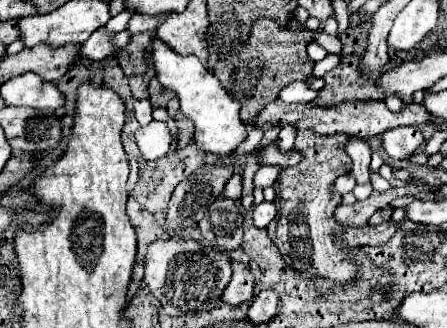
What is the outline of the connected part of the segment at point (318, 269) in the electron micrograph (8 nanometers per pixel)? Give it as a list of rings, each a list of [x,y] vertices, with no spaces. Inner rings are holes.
[[[305,128],[305,132],[297,134],[295,150],[301,152],[305,156],[305,160],[299,162],[297,166],[293,166],[293,168],[285,168],[281,172],[279,180],[273,184],[273,188],[277,192],[275,204],[277,204],[279,216],[267,226],[267,234],[275,242],[275,246],[279,248],[279,252],[281,252],[287,266],[297,270],[305,278],[327,278],[327,280],[337,282],[339,286],[347,286],[347,284],[355,282],[355,276],[359,272],[357,264],[355,264],[355,258],[351,258],[351,250],[361,248],[361,246],[381,246],[387,240],[391,240],[393,234],[397,232],[397,222],[393,222],[393,220],[383,222],[383,226],[363,226],[363,228],[359,228],[359,226],[343,228],[341,224],[335,222],[335,210],[341,204],[341,194],[335,194],[331,190],[331,186],[333,186],[337,176],[343,176],[351,170],[351,158],[345,152],[347,138],[349,136],[345,136],[345,134],[317,136],[317,132],[309,132],[307,128]],[[335,268],[337,268],[337,278],[331,278],[331,272]]]

